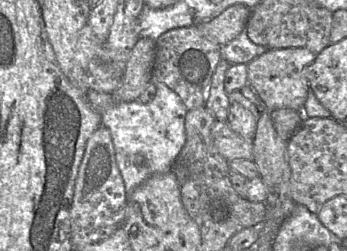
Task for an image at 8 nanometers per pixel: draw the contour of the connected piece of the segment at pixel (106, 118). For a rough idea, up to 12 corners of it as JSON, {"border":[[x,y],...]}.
{"border":[[89,91],[127,197],[173,170],[186,142],[180,97],[118,102]]}

